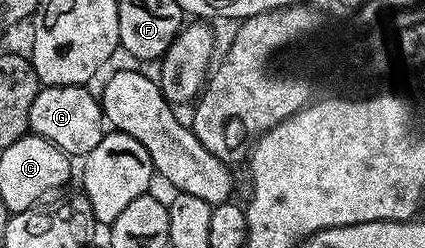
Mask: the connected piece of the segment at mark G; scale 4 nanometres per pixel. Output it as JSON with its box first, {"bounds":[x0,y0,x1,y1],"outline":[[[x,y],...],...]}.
{"bounds":[29,86,105,156],"outline":[[[43,86],[29,108],[30,133],[49,140],[69,156],[85,156],[101,144],[105,133],[105,119],[100,99],[81,86]]]}

